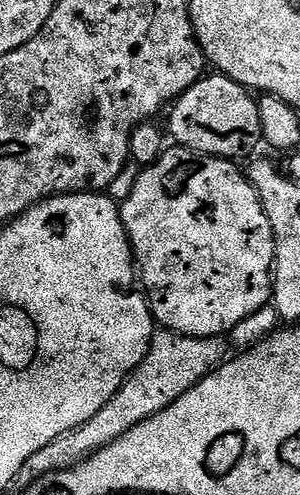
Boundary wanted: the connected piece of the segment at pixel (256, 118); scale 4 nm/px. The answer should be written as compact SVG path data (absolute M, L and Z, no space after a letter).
M211 73L197 80L175 100L170 111L171 135L175 138L172 140L178 146L198 151L200 155L216 155L219 159L239 161L242 155L250 156L250 151L263 143L261 113L256 96L227 75Z

